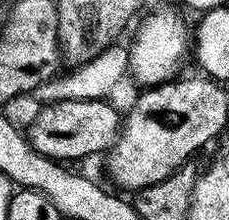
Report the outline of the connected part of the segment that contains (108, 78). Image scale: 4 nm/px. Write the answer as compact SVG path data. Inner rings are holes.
M114 43L98 53L93 59L82 62L72 74L56 75L41 82L32 91L36 104L53 104L71 99L101 99L115 107L118 112L129 112L138 101L141 91L138 82L133 80L129 71L129 51L121 43Z

